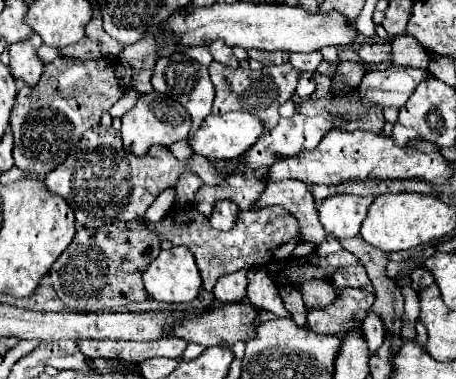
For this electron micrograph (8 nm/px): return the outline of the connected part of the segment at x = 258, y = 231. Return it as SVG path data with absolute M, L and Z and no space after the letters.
M195 207L187 209L171 209L161 221L149 223L143 221L149 231L155 231L161 241L171 241L173 245L185 245L197 257L199 273L203 279L203 289L211 291L219 277L227 273L235 273L243 267L265 267L279 259L289 259L299 239L299 227L295 217L285 211L283 207L265 207L265 209L251 209L239 211L233 229L217 231L211 227L209 219L197 213Z

